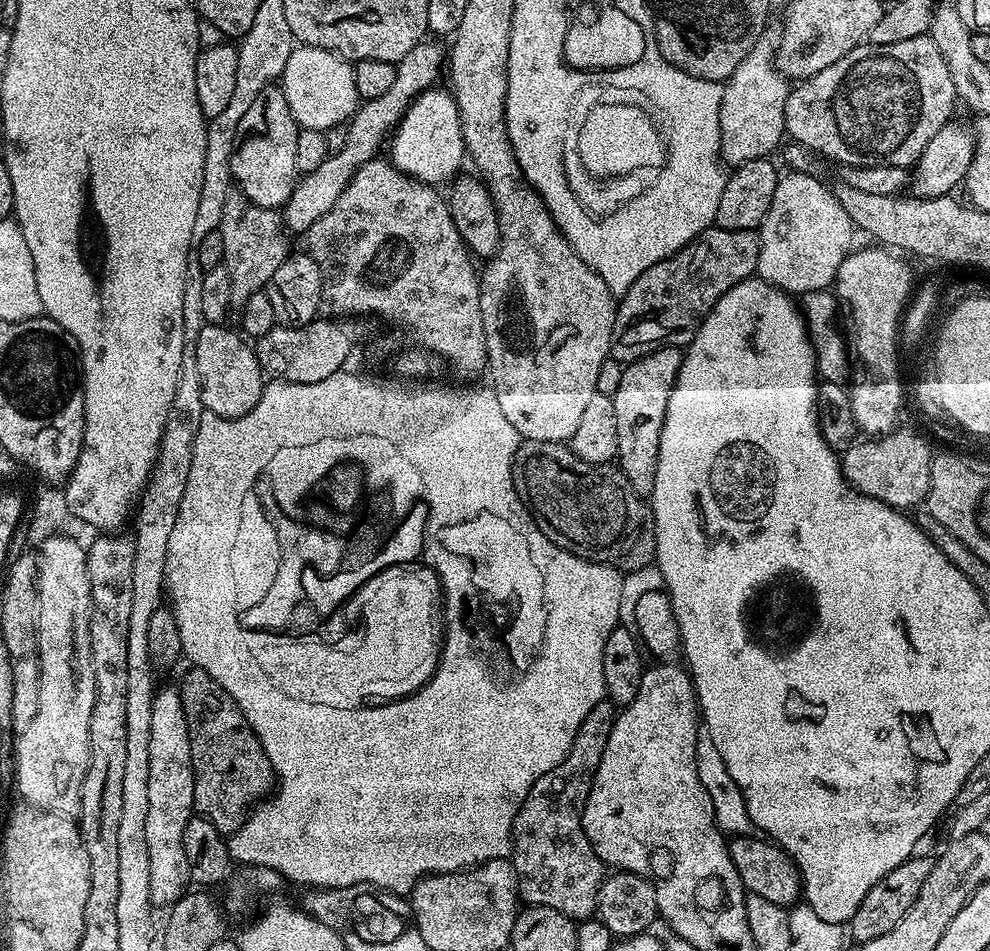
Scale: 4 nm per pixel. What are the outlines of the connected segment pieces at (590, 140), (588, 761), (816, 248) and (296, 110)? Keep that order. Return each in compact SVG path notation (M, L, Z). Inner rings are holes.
M600 108L592 112L592 116L586 120L582 128L580 150L582 152L578 152L576 157L585 175L606 184L620 184L622 176L618 176L616 172L626 172L638 164L654 164L662 156L654 130L646 122L646 118L632 108Z
M607 698L590 710L568 756L530 786L530 794L526 794L512 827L510 863L516 869L519 899L528 906L541 904L558 910L573 922L595 913L596 899L606 875L606 866L594 854L580 816L617 715L617 705Z
M785 171L774 190L774 198L770 202L770 210L766 210L766 218L760 223L758 235L760 238L760 253L755 275L763 283L772 284L789 294L806 292L822 292L833 287L838 266L848 256L852 244L854 225L852 219L842 210L835 191L827 188L811 171Z
M297 45L286 60L280 79L287 105L301 128L328 131L333 126L351 119L360 99L354 83L352 64L334 52L320 47Z

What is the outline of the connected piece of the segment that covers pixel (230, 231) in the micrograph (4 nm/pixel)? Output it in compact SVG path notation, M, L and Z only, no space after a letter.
M243 194L229 196L218 230L222 234L223 265L229 271L232 303L242 306L250 294L267 289L270 278L274 278L274 270L278 270L290 254L290 236L277 209L259 208L257 204L250 204Z

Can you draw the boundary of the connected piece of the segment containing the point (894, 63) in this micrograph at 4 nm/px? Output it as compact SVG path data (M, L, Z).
M931 35L908 38L892 45L865 42L838 58L834 66L826 66L826 70L799 81L789 91L784 131L809 152L821 152L828 159L837 160L840 166L861 168L889 164L911 169L926 150L930 138L953 119L952 111L956 107L956 87L950 82L950 70L946 70L946 62L942 62L942 54L938 54Z

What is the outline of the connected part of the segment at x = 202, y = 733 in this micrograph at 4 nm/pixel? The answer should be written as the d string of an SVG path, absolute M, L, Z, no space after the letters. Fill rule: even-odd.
M195 666L187 670L189 672L178 681L178 687L190 730L194 809L219 832L231 834L247 820L250 805L273 791L276 772L262 750L260 739L253 734L242 710L234 698L226 694L219 679Z

